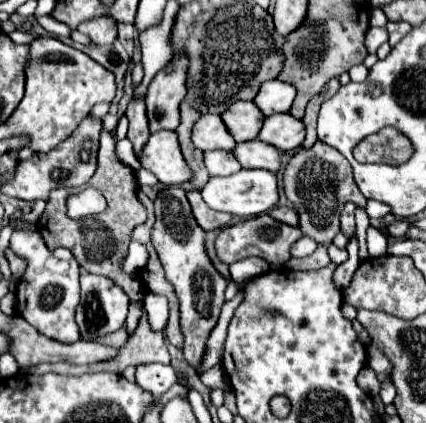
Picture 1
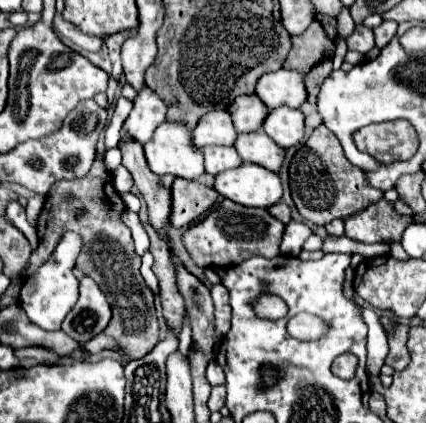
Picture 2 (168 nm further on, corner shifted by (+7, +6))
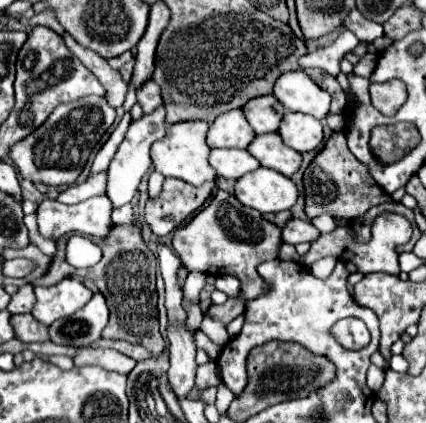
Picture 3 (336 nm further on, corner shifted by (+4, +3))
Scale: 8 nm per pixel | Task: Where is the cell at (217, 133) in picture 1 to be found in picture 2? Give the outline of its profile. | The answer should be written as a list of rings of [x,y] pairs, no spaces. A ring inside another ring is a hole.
[[[211,110],[205,114],[205,118],[201,118],[197,128],[193,130],[193,138],[199,148],[211,144],[233,146],[237,132],[231,116],[225,110]]]

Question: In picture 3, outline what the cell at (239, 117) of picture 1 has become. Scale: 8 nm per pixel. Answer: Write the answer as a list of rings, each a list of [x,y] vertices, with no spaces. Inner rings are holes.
[[[274,95],[254,97],[252,101],[248,101],[248,105],[242,107],[242,111],[244,111],[244,117],[256,135],[276,131],[284,113],[286,113]]]

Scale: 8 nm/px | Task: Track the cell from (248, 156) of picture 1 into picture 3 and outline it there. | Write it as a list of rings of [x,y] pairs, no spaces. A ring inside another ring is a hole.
[[[268,133],[268,135],[256,135],[252,145],[246,149],[260,161],[262,167],[274,169],[286,177],[290,177],[294,171],[298,171],[302,157],[298,151],[290,149],[288,145],[282,143],[278,133]]]

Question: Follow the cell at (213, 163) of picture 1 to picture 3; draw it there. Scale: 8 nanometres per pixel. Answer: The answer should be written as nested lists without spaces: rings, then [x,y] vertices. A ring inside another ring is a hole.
[[[212,149],[208,161],[216,175],[224,179],[238,179],[260,167],[260,163],[244,149]]]

